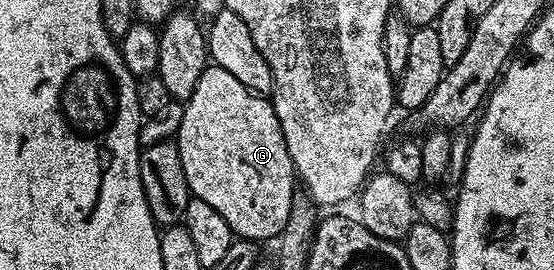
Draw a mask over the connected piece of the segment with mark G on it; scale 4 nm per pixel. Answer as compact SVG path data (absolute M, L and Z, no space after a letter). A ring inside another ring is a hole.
M211 63L183 109L177 144L192 194L218 211L236 238L256 243L278 238L289 218L297 178L274 104Z

